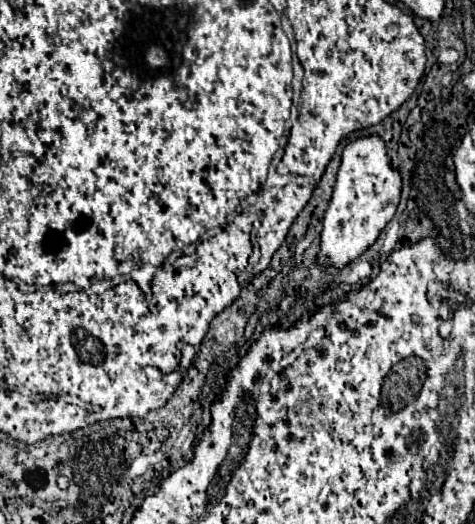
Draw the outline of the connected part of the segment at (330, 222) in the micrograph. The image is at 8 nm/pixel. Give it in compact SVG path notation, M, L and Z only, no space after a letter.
M371 135L367 139L357 139L349 143L343 151L333 197L323 217L317 265L343 269L353 259L361 257L377 241L383 227L393 219L399 205L399 195L401 177L387 159L383 139L379 135Z

